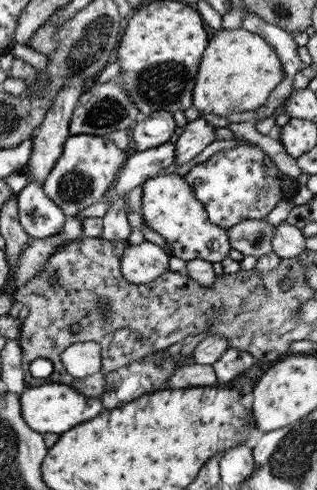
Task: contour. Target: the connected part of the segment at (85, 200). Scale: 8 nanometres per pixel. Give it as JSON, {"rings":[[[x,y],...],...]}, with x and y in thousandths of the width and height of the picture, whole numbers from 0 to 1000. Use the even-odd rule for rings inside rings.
{"rings":[[[271,273],[218,278],[199,294],[196,314],[132,378],[142,398],[186,420],[205,441],[218,445],[237,441],[268,422],[322,410],[322,402],[372,363],[394,327],[394,310],[341,278]]]}

